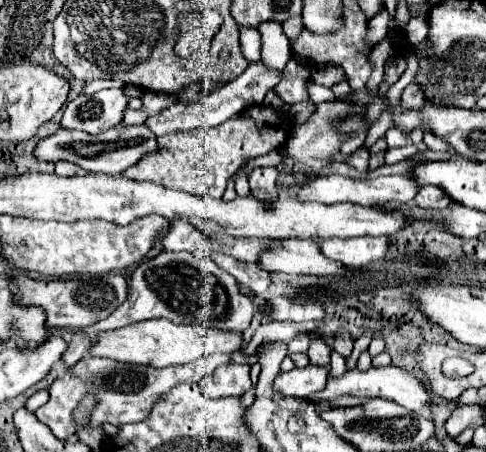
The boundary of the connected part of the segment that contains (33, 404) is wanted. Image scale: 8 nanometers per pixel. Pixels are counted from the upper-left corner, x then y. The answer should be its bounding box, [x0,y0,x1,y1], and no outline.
[25,389,49,411]

